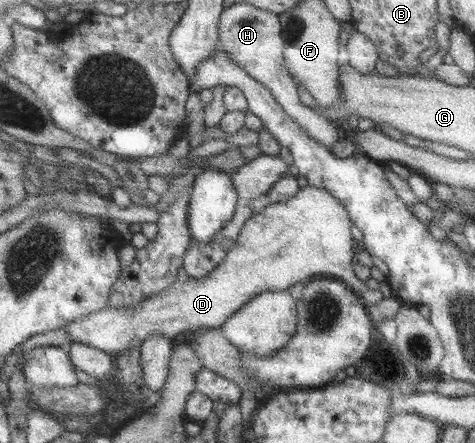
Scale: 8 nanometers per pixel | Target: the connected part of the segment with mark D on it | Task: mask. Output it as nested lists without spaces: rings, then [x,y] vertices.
[[[309,184],[291,199],[273,202],[265,209],[255,213],[243,226],[236,246],[228,251],[222,264],[203,279],[190,278],[183,282],[177,280],[169,289],[138,303],[130,309],[105,309],[77,319],[68,325],[69,338],[72,343],[81,342],[108,351],[115,356],[129,349],[135,342],[143,345],[152,335],[166,335],[177,342],[185,334],[200,327],[223,327],[236,313],[244,309],[249,302],[265,291],[287,291],[298,283],[309,282],[313,277],[337,279],[349,284],[367,305],[373,305],[384,297],[380,289],[367,288],[365,281],[353,273],[353,257],[355,257],[355,241],[351,235],[351,218],[348,209],[327,188]]]

